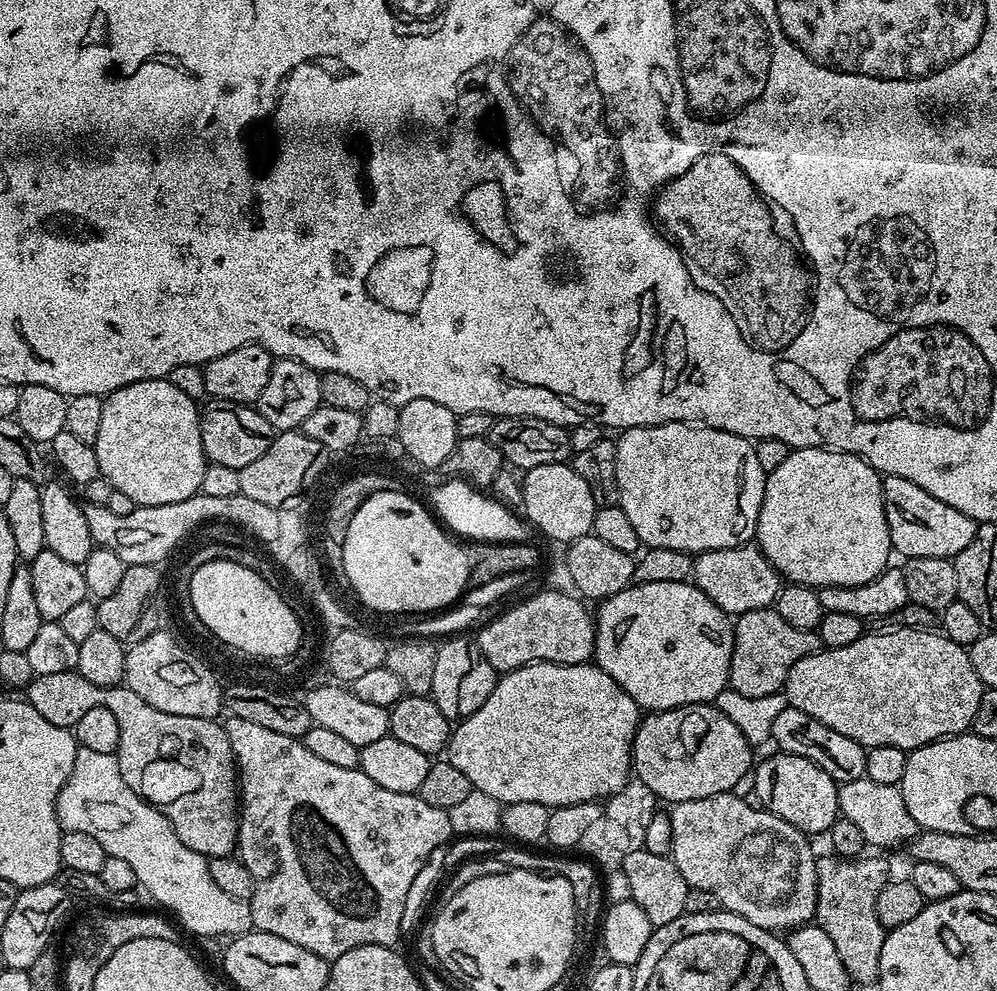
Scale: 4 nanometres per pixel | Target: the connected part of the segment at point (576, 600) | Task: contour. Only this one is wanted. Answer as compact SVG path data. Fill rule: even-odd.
M541 590L538 593L534 593L532 596L525 596L518 599L516 605L513 608L505 607L501 611L500 615L494 617L492 621L488 624L483 625L479 629L480 633L474 636L476 644L482 650L482 654L486 658L486 662L490 662L490 666L494 666L494 670L497 674L503 674L505 672L512 672L515 668L521 668L527 664L587 664L596 655L596 621L594 619L593 613L590 611L588 613L589 605L585 603L579 595L573 594L568 590L552 590L556 592L548 592L548 590Z

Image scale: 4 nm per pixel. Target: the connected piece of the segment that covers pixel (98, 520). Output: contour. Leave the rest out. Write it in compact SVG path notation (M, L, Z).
M197 494L166 506L137 506L130 514L113 514L107 504L85 503L83 509L86 526L90 526L93 545L114 550L114 554L122 558L125 566L163 565L163 560L187 538L188 532L210 523L211 520L225 520L228 524L237 524L238 527L245 528L254 539L261 540L264 546L271 546L275 539L282 536L279 530L281 513L262 502L254 502L254 498L241 495L234 498L210 498Z

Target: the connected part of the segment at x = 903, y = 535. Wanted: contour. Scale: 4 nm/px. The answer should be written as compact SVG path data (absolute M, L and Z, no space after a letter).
M884 476L884 509L886 526L890 526L890 542L904 558L954 558L970 542L974 542L977 521L971 520L962 510L954 510L948 502L938 502L934 494L926 494L922 486L906 482L906 478Z

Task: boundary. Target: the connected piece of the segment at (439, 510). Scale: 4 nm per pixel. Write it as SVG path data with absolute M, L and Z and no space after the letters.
M447 479L430 494L431 507L440 522L455 535L466 536L469 541L501 544L525 543L530 526L513 509L502 506L487 493L475 489L462 480Z

